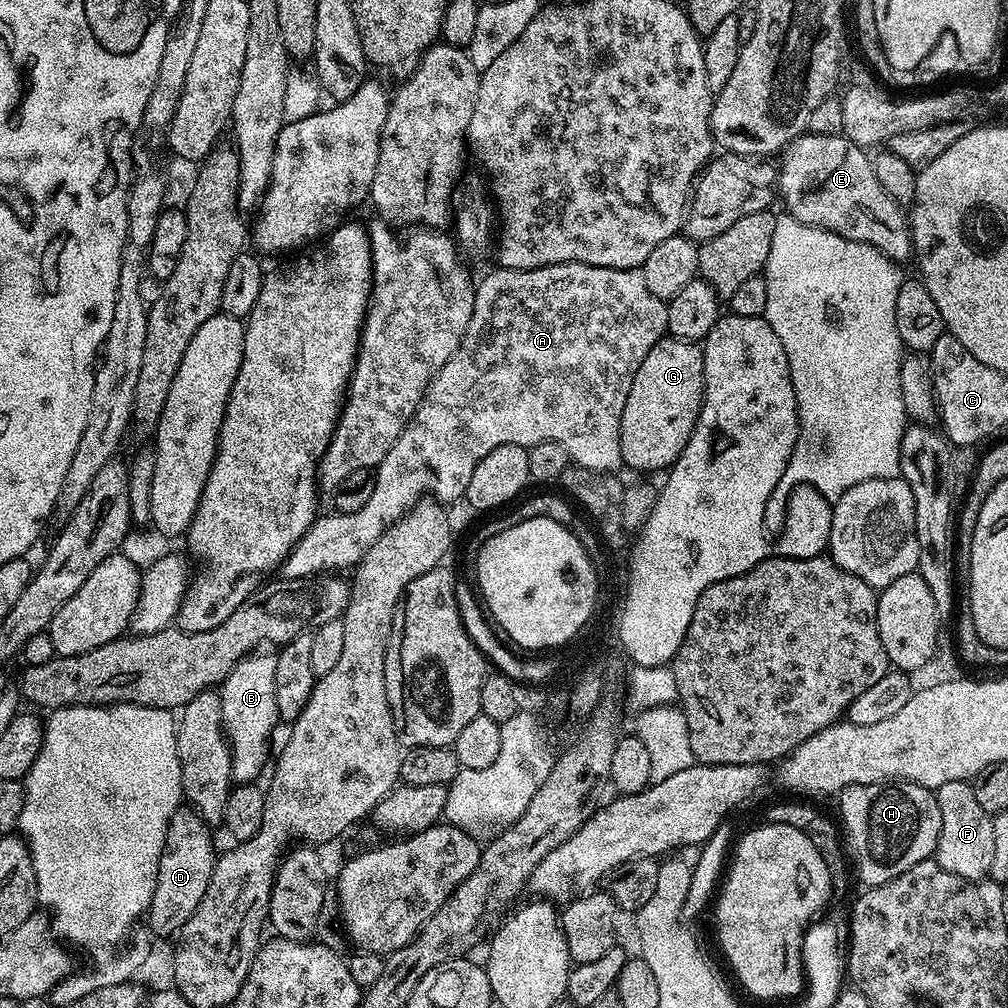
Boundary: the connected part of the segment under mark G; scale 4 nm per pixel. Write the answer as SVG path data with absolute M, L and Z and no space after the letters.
M665 338L658 341L648 351L646 358L634 374L630 394L626 394L626 406L622 406L620 423L620 449L625 465L629 469L637 468L640 472L667 470L675 464L686 442L690 442L692 432L700 417L700 408L704 404L704 353L699 343L691 340Z

